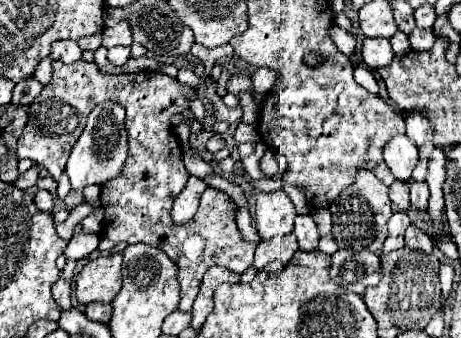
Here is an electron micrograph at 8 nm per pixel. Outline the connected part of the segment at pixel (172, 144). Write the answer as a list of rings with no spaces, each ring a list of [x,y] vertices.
[[[57,60],[53,64],[53,78],[43,88],[43,92],[33,100],[29,112],[29,124],[21,134],[17,154],[19,158],[29,158],[31,162],[45,166],[53,180],[59,180],[65,170],[71,148],[81,136],[89,112],[105,102],[113,100],[127,110],[125,130],[129,142],[129,154],[123,170],[117,178],[101,186],[101,204],[105,210],[105,236],[101,236],[99,250],[109,252],[115,244],[143,242],[161,248],[177,266],[181,282],[181,302],[179,310],[191,312],[193,300],[201,288],[201,278],[211,266],[225,266],[237,274],[243,274],[253,264],[253,254],[259,242],[247,242],[237,224],[237,206],[221,190],[207,188],[201,196],[201,206],[193,220],[187,224],[173,224],[171,206],[177,194],[185,188],[189,172],[183,166],[181,142],[169,122],[171,114],[179,114],[189,108],[187,96],[195,92],[179,84],[177,80],[157,74],[157,72],[137,72],[137,74],[101,74],[95,62],[79,60],[75,64],[63,64]]]

